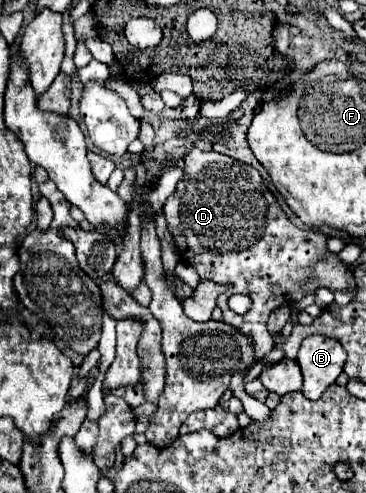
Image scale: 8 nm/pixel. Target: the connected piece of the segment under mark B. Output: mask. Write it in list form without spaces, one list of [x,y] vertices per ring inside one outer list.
[[[308,336],[298,350],[296,362],[304,376],[302,394],[308,400],[316,400],[342,374],[346,350],[334,338]]]

